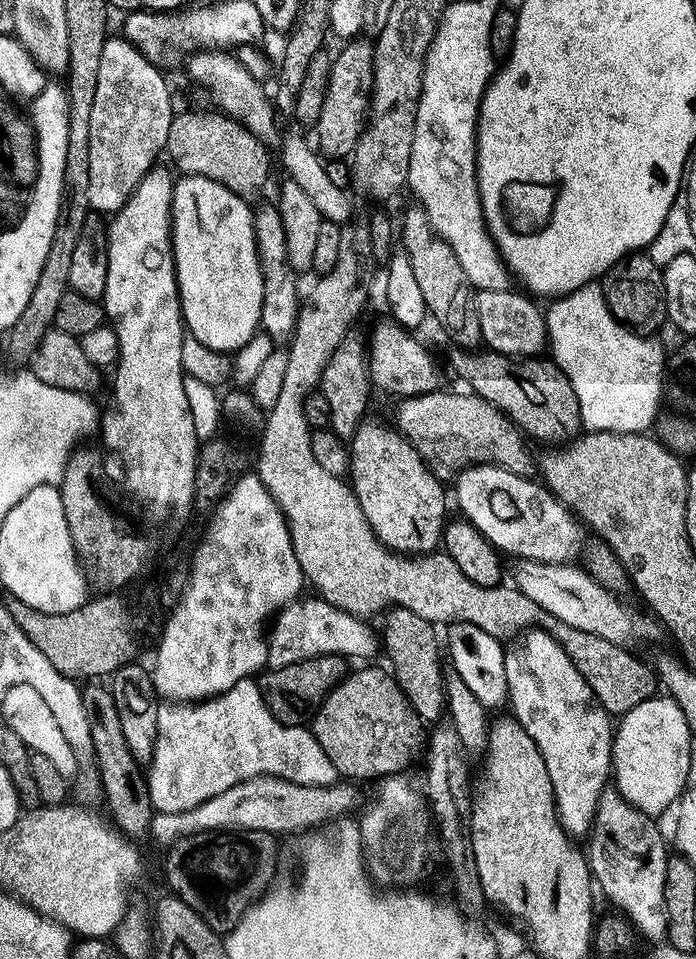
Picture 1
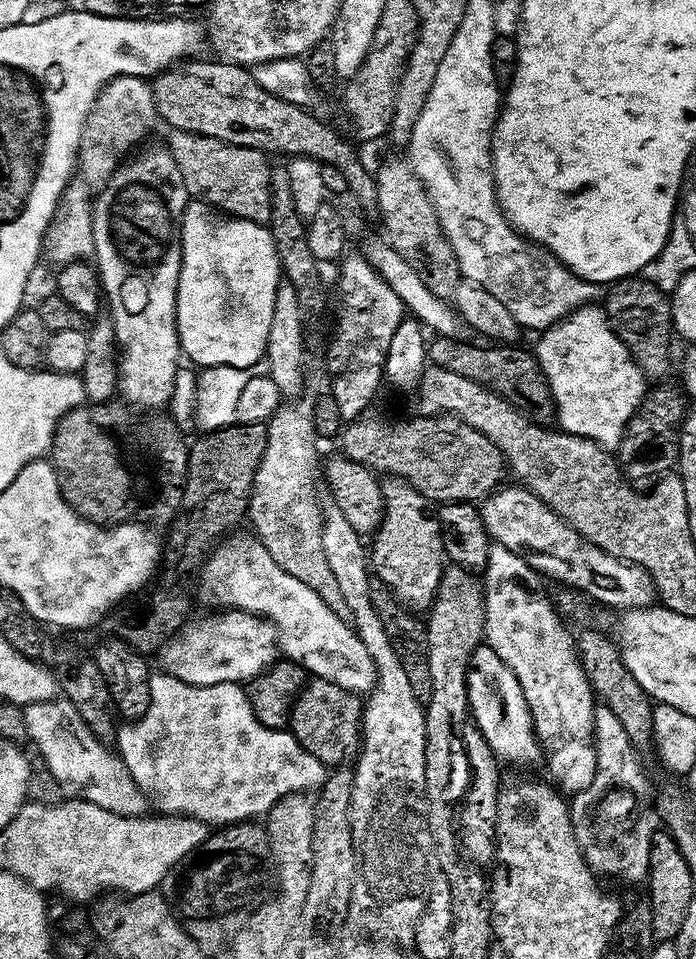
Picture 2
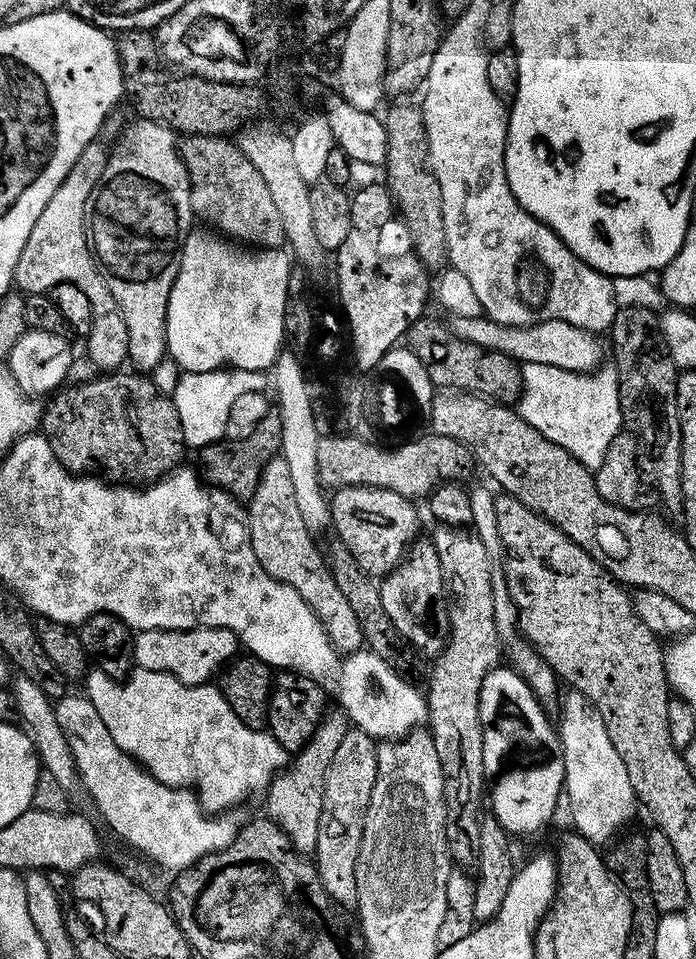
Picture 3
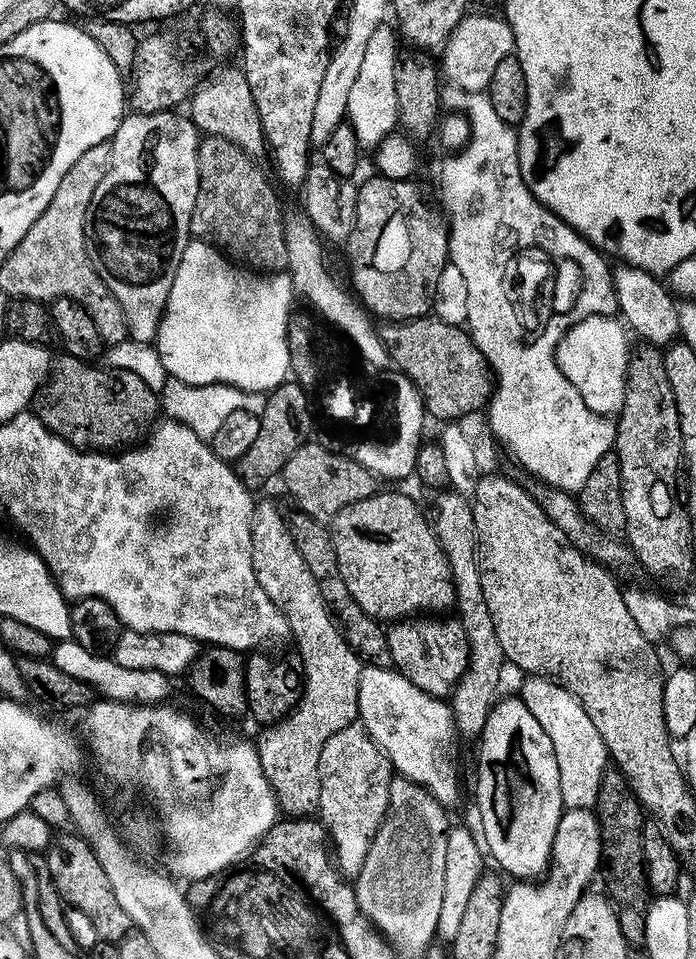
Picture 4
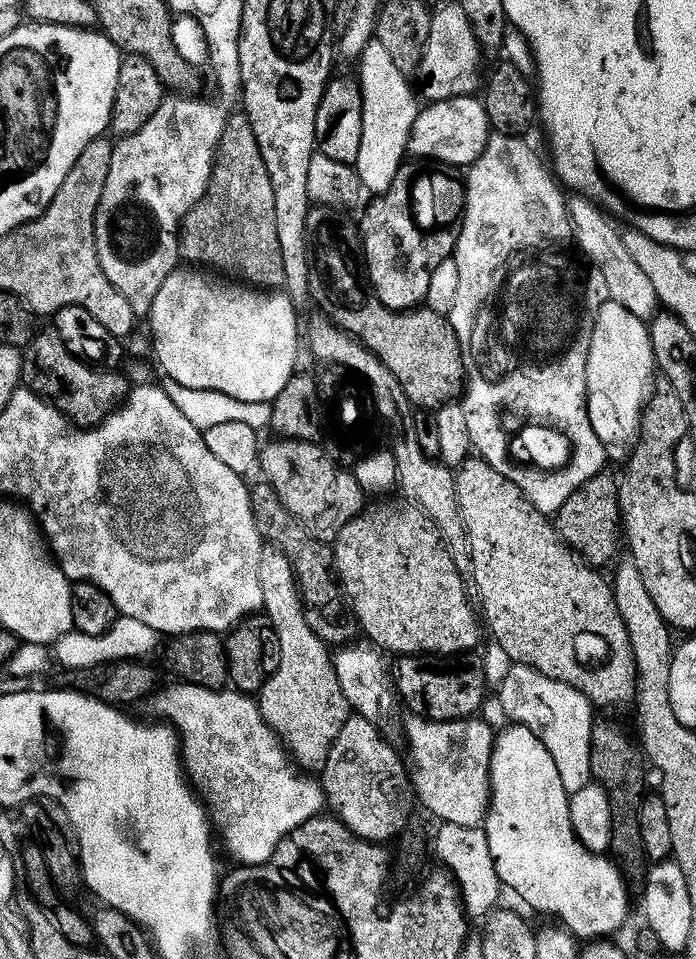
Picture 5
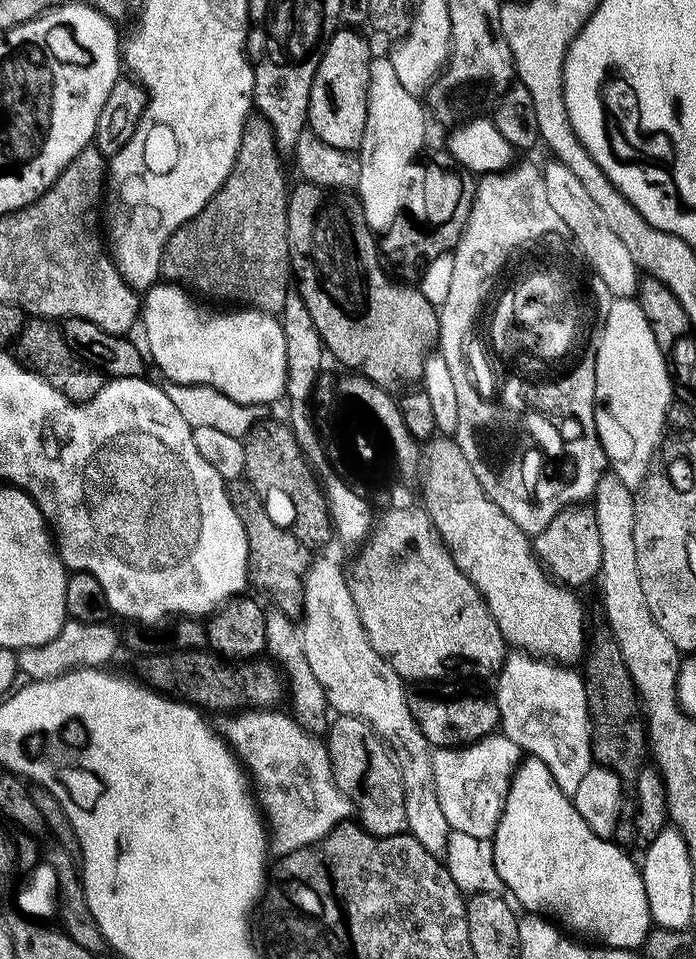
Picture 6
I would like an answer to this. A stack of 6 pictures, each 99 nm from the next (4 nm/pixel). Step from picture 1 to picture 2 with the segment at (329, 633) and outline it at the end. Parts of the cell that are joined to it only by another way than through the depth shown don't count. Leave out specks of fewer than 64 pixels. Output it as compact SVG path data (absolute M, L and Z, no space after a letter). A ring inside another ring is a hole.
M227 609L224 614L206 618L190 618L161 648L160 658L163 671L188 685L218 685L243 683L261 675L279 659L279 641L275 624L264 617L240 609Z

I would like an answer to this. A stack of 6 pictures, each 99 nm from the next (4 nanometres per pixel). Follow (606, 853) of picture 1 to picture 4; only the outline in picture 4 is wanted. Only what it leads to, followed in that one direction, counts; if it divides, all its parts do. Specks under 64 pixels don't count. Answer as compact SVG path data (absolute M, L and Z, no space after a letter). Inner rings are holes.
M532 674L527 678L529 680L521 686L518 696L523 700L526 710L538 718L542 730L546 730L554 746L564 807L592 808L598 798L604 769L610 764L608 747L604 744L602 734L598 734L594 722L590 722L590 714L586 714L580 699L555 679L544 674Z

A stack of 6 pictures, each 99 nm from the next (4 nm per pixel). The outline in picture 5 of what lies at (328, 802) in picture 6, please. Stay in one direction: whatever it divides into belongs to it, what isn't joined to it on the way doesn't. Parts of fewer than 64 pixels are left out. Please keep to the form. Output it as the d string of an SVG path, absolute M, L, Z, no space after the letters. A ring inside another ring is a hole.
M185 680L179 683L164 690L159 689L149 697L148 708L154 715L151 717L167 722L174 729L178 737L183 771L193 785L202 786L211 823L215 831L216 828L220 831L224 848L236 859L235 863L243 866L266 862L280 839L290 830L294 830L311 816L321 815L326 804L321 781L303 780L284 765L285 757L274 739L272 727L264 721L259 703L251 695L239 690L198 686Z

